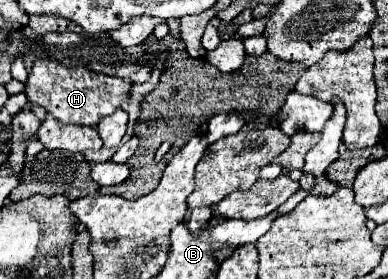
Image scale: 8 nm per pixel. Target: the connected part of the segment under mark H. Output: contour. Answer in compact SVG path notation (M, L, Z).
M36 59L30 79L26 81L26 97L28 103L42 105L48 113L52 113L62 123L78 123L78 125L96 125L102 115L114 113L130 91L130 81L122 81L104 73L94 73L86 67L64 67L54 59Z

